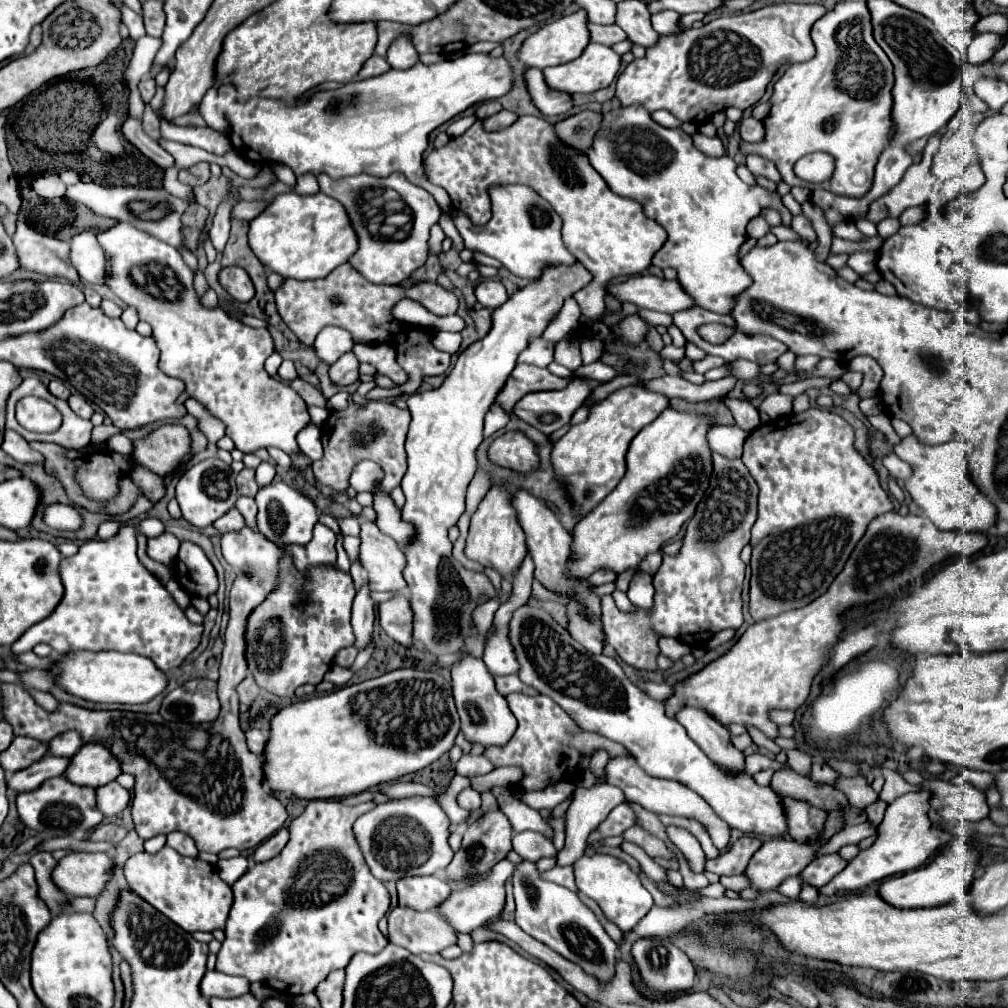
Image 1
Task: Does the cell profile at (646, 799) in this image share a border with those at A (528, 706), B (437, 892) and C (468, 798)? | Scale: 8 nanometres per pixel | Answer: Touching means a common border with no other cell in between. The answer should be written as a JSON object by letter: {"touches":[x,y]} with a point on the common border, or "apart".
{"A":{"touches":[618,755]},"B":"apart","C":"apart"}

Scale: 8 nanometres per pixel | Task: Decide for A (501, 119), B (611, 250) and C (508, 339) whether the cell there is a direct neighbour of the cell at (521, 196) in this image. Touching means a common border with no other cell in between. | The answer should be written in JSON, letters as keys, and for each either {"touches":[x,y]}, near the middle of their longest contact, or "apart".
{"A":"apart","B":{"touches":[535,193]},"C":{"touches":[552,266]}}

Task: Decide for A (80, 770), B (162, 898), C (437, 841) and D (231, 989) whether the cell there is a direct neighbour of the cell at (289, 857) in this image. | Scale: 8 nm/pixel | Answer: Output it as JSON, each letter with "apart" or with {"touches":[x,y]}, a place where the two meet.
{"A":"apart","B":{"touches":[231,907]},"C":{"touches":[361,850]},"D":{"touches":[233,975]}}

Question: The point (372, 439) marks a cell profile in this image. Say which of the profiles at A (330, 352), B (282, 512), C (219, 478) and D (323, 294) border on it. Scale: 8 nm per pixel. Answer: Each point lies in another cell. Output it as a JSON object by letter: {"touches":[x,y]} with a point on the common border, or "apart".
{"A":"apart","B":"apart","C":"apart","D":{"touches":[380,399]}}

